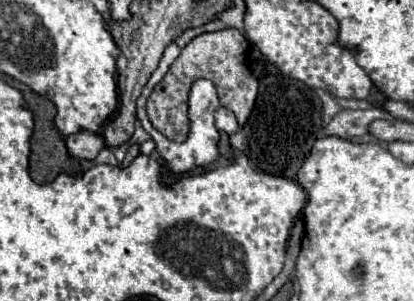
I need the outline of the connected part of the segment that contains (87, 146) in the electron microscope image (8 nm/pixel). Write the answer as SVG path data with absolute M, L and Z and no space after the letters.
M89 131L69 135L65 145L67 145L69 155L77 157L77 159L95 159L99 155L99 151L105 147L103 137L97 133L89 133Z

